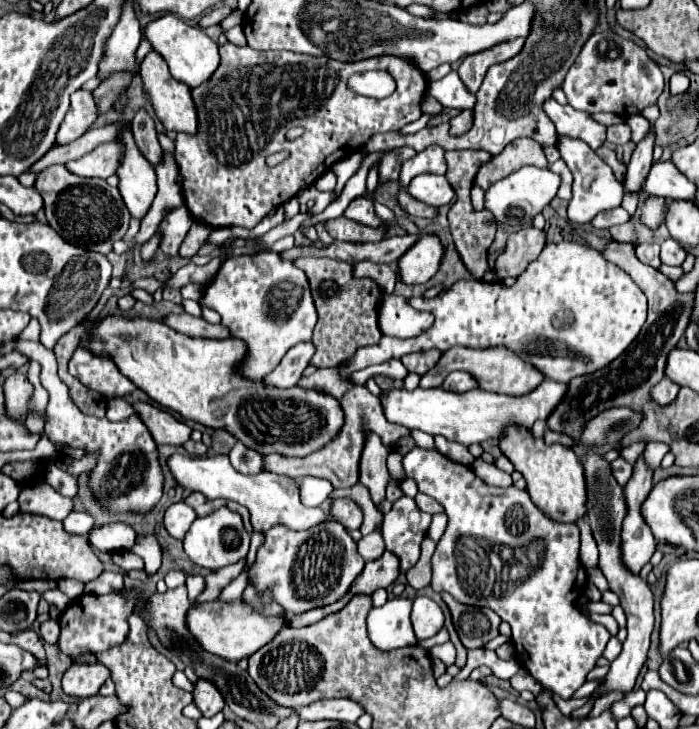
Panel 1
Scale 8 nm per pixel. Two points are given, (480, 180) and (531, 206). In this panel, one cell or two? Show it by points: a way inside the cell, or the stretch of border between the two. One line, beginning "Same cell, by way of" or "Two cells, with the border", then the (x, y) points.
Two cells, with the border (486, 191), (491, 184), (501, 180), (501, 178), (506, 178), (509, 174), (513, 174), (513, 172), (523, 168), (523, 166), (533, 165), (545, 169)

